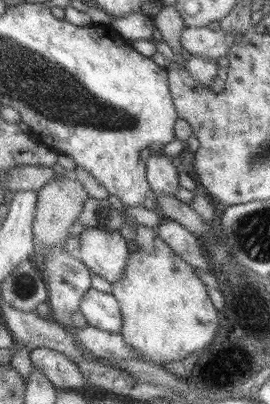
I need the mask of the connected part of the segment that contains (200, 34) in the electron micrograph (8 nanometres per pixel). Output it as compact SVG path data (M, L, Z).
M184 27L179 41L181 48L190 56L202 57L216 61L226 57L232 46L235 34L227 34L221 29L213 31L207 27Z

